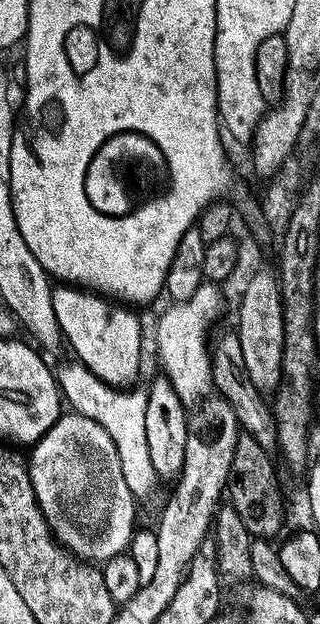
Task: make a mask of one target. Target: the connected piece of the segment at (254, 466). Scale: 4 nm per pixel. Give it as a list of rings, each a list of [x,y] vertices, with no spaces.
[[[241,434],[231,460],[227,500],[232,504],[235,514],[239,514],[243,526],[247,526],[250,537],[269,540],[281,532],[285,524],[285,500],[277,485],[277,472],[270,459],[271,452],[259,446],[255,438]]]

